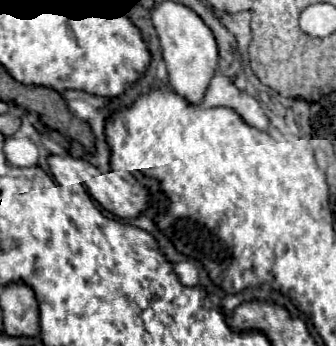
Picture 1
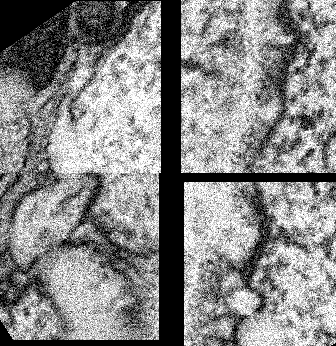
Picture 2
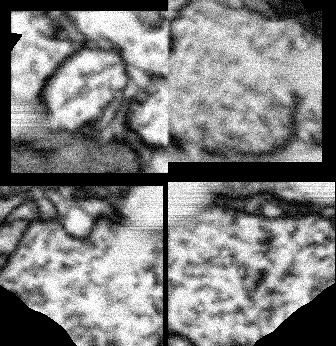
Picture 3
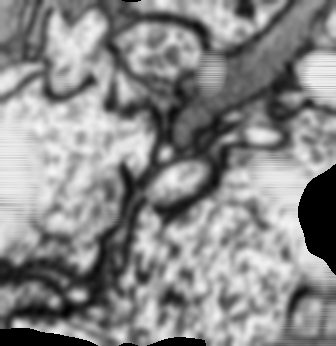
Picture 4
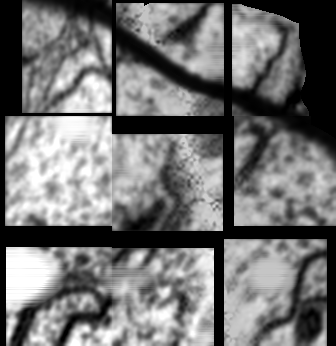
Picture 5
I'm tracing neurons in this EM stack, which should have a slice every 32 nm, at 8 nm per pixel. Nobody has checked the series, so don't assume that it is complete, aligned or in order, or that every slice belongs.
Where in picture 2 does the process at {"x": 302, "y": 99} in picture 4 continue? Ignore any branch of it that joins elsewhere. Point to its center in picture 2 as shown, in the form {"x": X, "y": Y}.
{"x": 216, "y": 345}

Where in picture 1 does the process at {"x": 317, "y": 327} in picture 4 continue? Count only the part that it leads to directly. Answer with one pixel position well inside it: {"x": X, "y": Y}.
{"x": 20, "y": 305}

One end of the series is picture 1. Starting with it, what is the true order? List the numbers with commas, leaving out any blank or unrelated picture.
1, 5, 2, 3, 4

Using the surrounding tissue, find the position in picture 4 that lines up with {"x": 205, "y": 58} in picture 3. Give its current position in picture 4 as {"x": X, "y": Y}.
{"x": 38, "y": 132}

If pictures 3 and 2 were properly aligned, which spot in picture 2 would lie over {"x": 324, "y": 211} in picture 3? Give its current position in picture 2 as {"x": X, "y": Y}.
{"x": 287, "y": 58}

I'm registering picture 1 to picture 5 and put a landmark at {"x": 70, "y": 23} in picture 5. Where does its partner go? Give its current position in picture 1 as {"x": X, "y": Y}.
{"x": 246, "y": 69}

